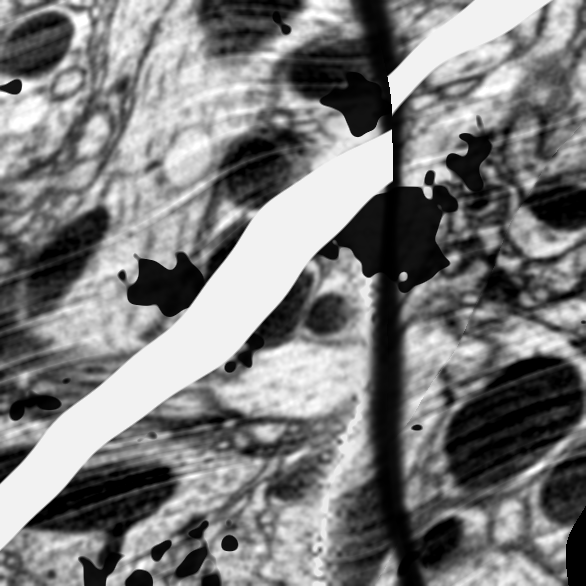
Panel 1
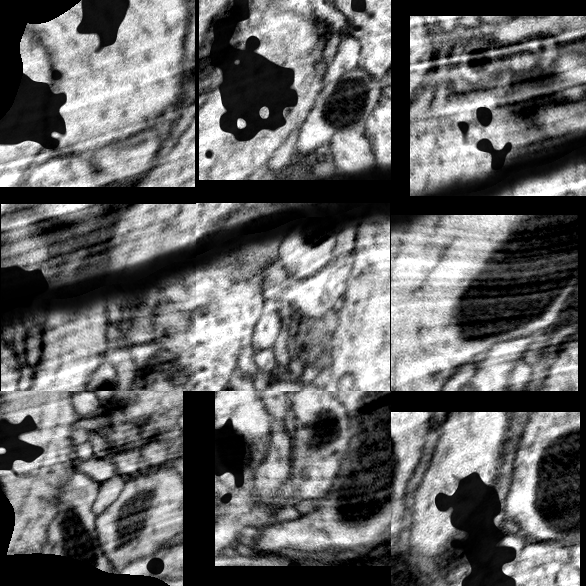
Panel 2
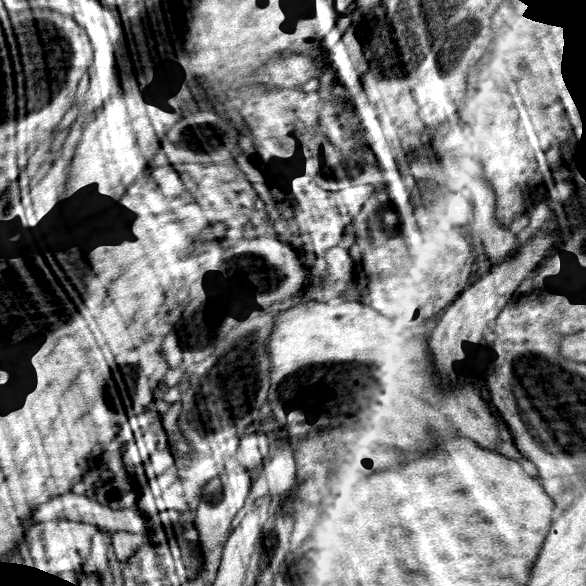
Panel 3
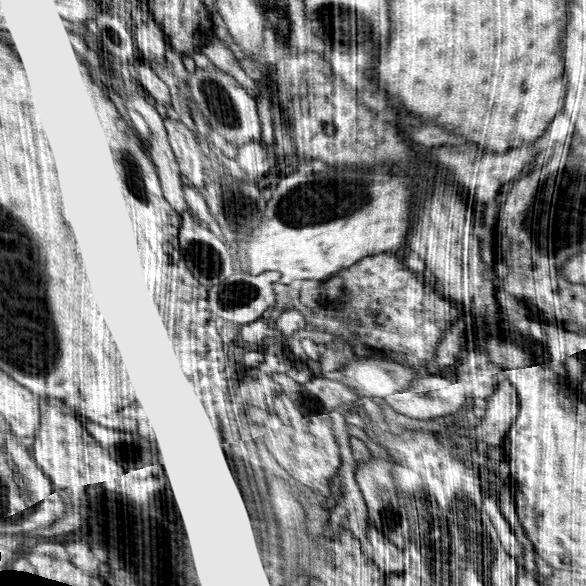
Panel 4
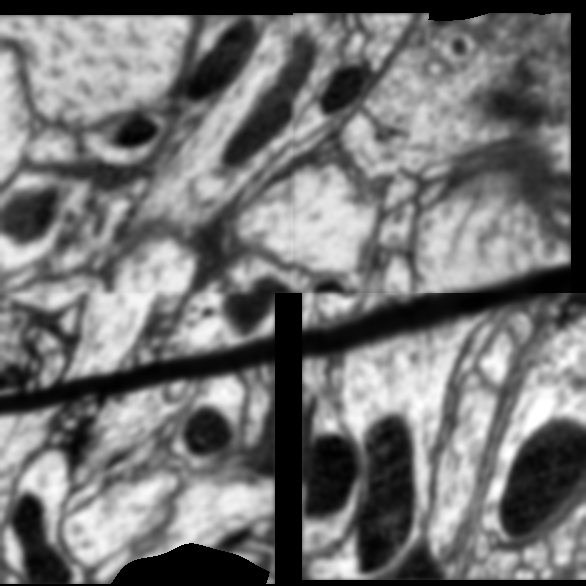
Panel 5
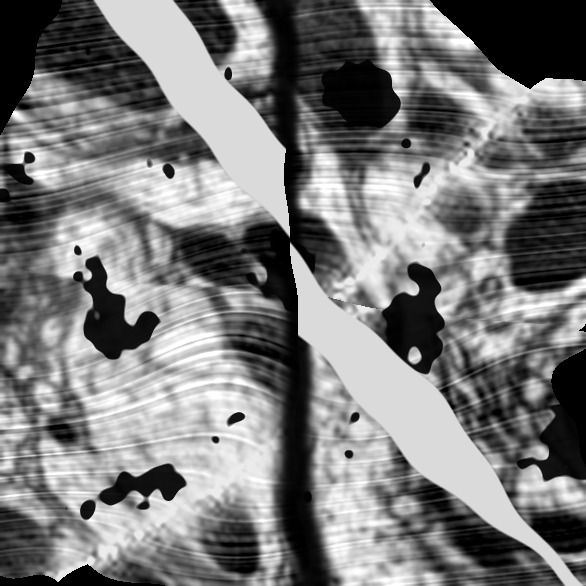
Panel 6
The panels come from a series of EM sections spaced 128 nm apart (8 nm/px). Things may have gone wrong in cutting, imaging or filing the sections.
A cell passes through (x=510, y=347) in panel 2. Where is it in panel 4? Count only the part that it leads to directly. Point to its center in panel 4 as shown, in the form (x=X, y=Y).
(x=18, y=404)

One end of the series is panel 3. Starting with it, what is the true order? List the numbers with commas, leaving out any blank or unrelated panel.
3, 4, 2, 5, 1, 6

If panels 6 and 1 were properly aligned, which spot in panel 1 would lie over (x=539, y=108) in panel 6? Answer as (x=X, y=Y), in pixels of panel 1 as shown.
(x=439, y=579)

